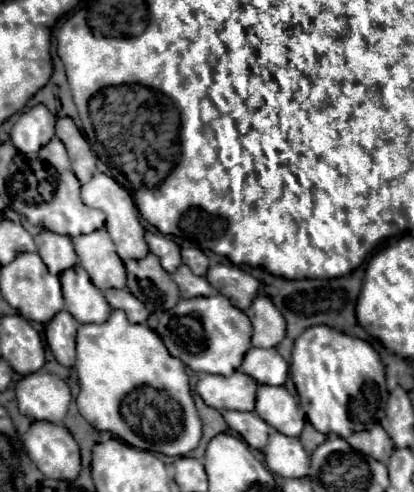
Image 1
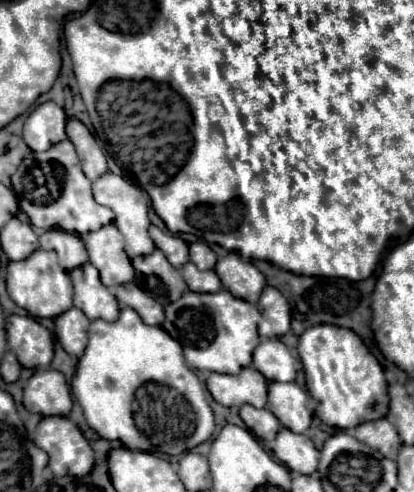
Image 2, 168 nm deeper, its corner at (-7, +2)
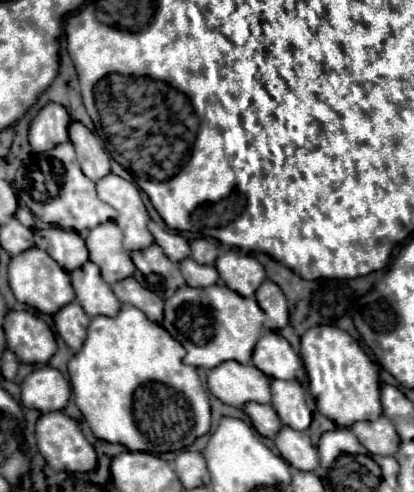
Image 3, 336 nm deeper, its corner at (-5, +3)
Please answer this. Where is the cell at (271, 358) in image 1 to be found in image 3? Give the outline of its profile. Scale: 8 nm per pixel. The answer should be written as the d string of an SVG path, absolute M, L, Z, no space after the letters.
M265 332L255 344L253 364L269 378L295 380L295 372L301 366L301 360L281 334Z

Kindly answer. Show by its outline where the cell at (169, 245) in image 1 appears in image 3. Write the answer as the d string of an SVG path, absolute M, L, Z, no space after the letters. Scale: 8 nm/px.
M149 222L149 232L153 234L155 242L163 248L165 256L169 256L169 260L173 262L181 262L185 258L189 258L191 250L189 250L189 244L183 236L179 236L177 232L169 232L161 226L157 226L155 222Z

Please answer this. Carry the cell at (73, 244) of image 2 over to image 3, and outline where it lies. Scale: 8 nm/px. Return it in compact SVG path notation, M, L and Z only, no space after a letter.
M63 228L37 230L35 246L49 252L49 256L53 256L53 260L57 260L61 268L65 268L67 272L71 272L73 268L81 268L81 264L89 260L85 242L73 230L63 230Z

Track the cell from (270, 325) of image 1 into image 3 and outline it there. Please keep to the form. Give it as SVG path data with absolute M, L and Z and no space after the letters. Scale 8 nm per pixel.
M265 280L261 284L261 288L257 288L257 296L255 298L257 298L261 310L267 316L265 324L263 324L267 330L279 332L281 328L287 326L287 318L289 318L289 314L287 314L287 300L285 300L281 288L275 282Z

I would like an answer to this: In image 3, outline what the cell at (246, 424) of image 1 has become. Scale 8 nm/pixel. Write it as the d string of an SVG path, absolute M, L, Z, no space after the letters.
M247 402L243 410L245 410L245 414L251 418L253 428L255 428L261 436L265 436L265 438L269 438L269 440L275 438L275 434L277 434L279 428L281 428L281 420L279 420L279 416L277 416L277 412L273 410L271 404Z

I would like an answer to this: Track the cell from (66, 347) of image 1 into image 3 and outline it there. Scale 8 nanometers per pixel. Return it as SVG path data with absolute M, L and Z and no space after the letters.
M73 302L61 308L61 312L55 314L55 328L57 334L65 340L65 344L73 350L79 352L81 344L85 342L85 332L89 326L89 316L83 312L83 308Z

